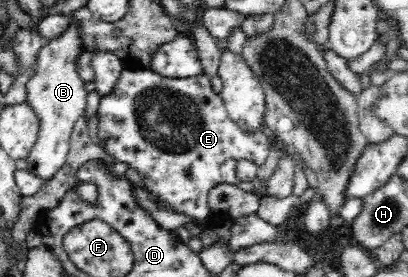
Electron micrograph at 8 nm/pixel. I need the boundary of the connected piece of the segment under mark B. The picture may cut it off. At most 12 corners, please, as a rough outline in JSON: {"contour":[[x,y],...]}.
{"contour":[[78,24],[40,49],[25,101],[36,116],[27,169],[51,180],[86,107]]}

